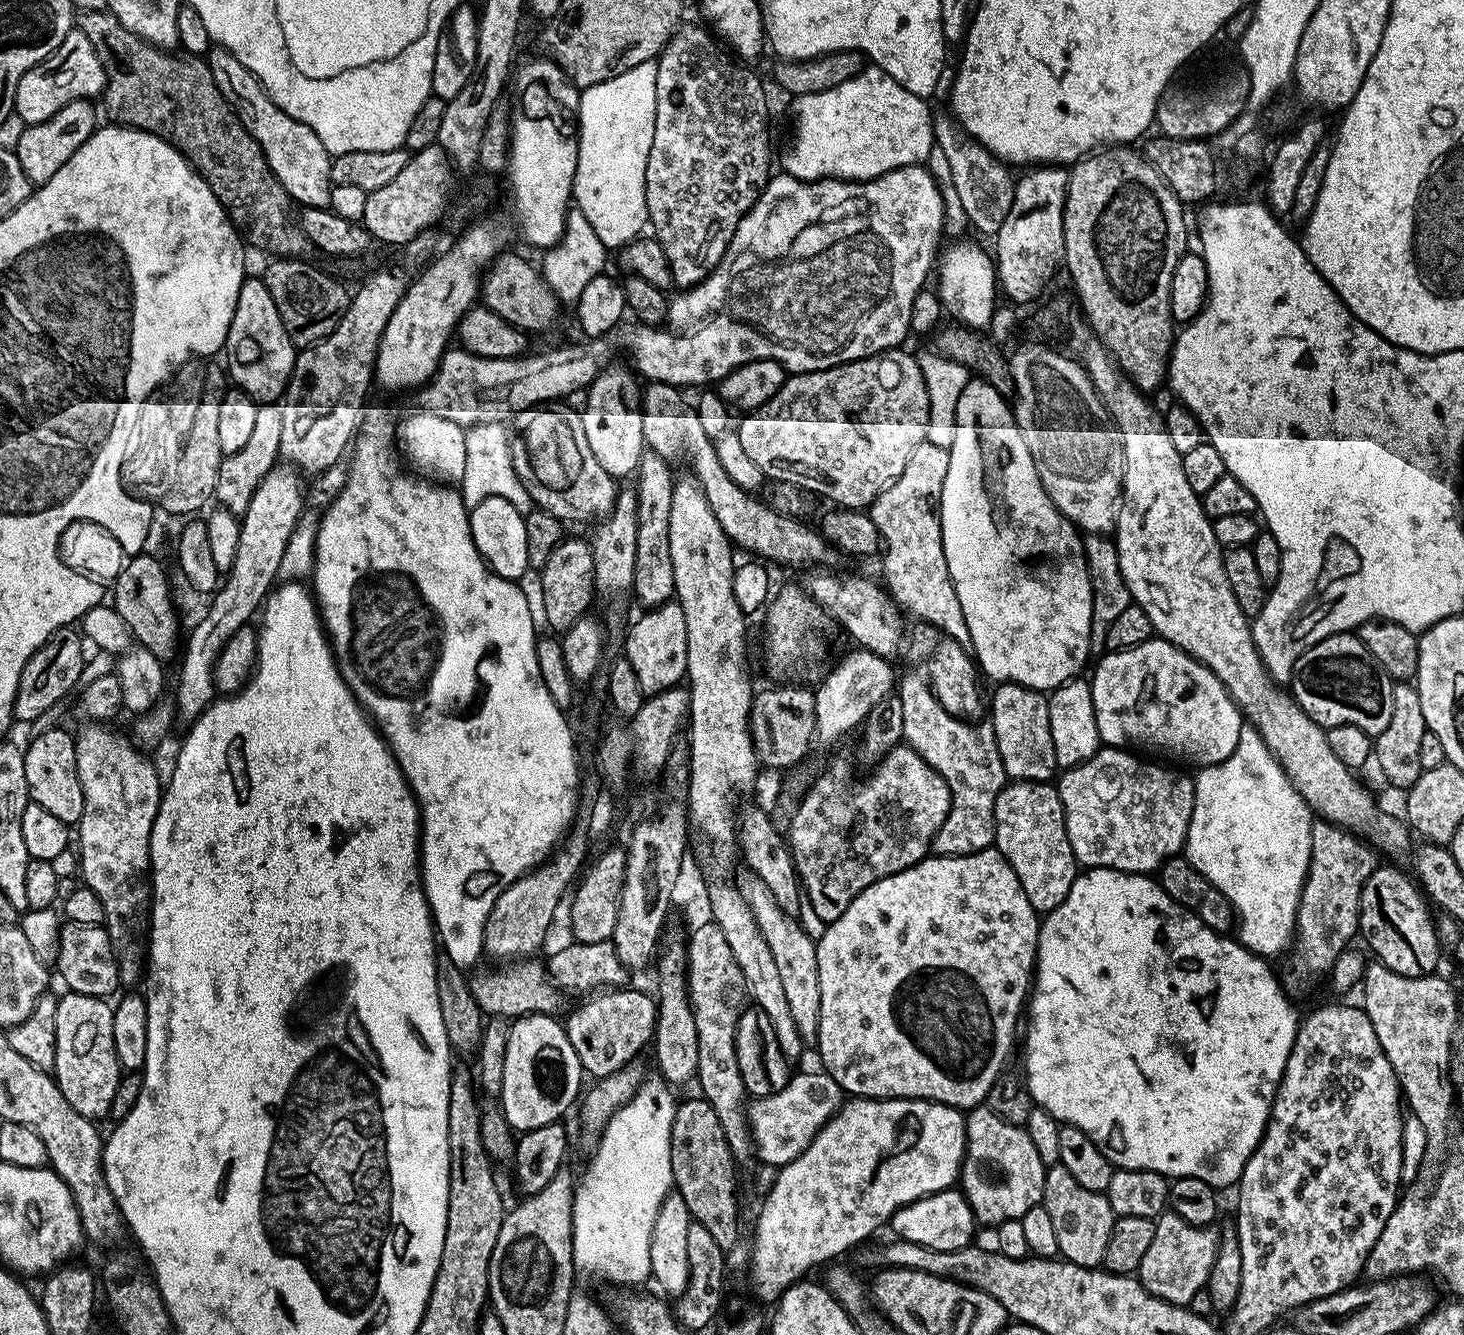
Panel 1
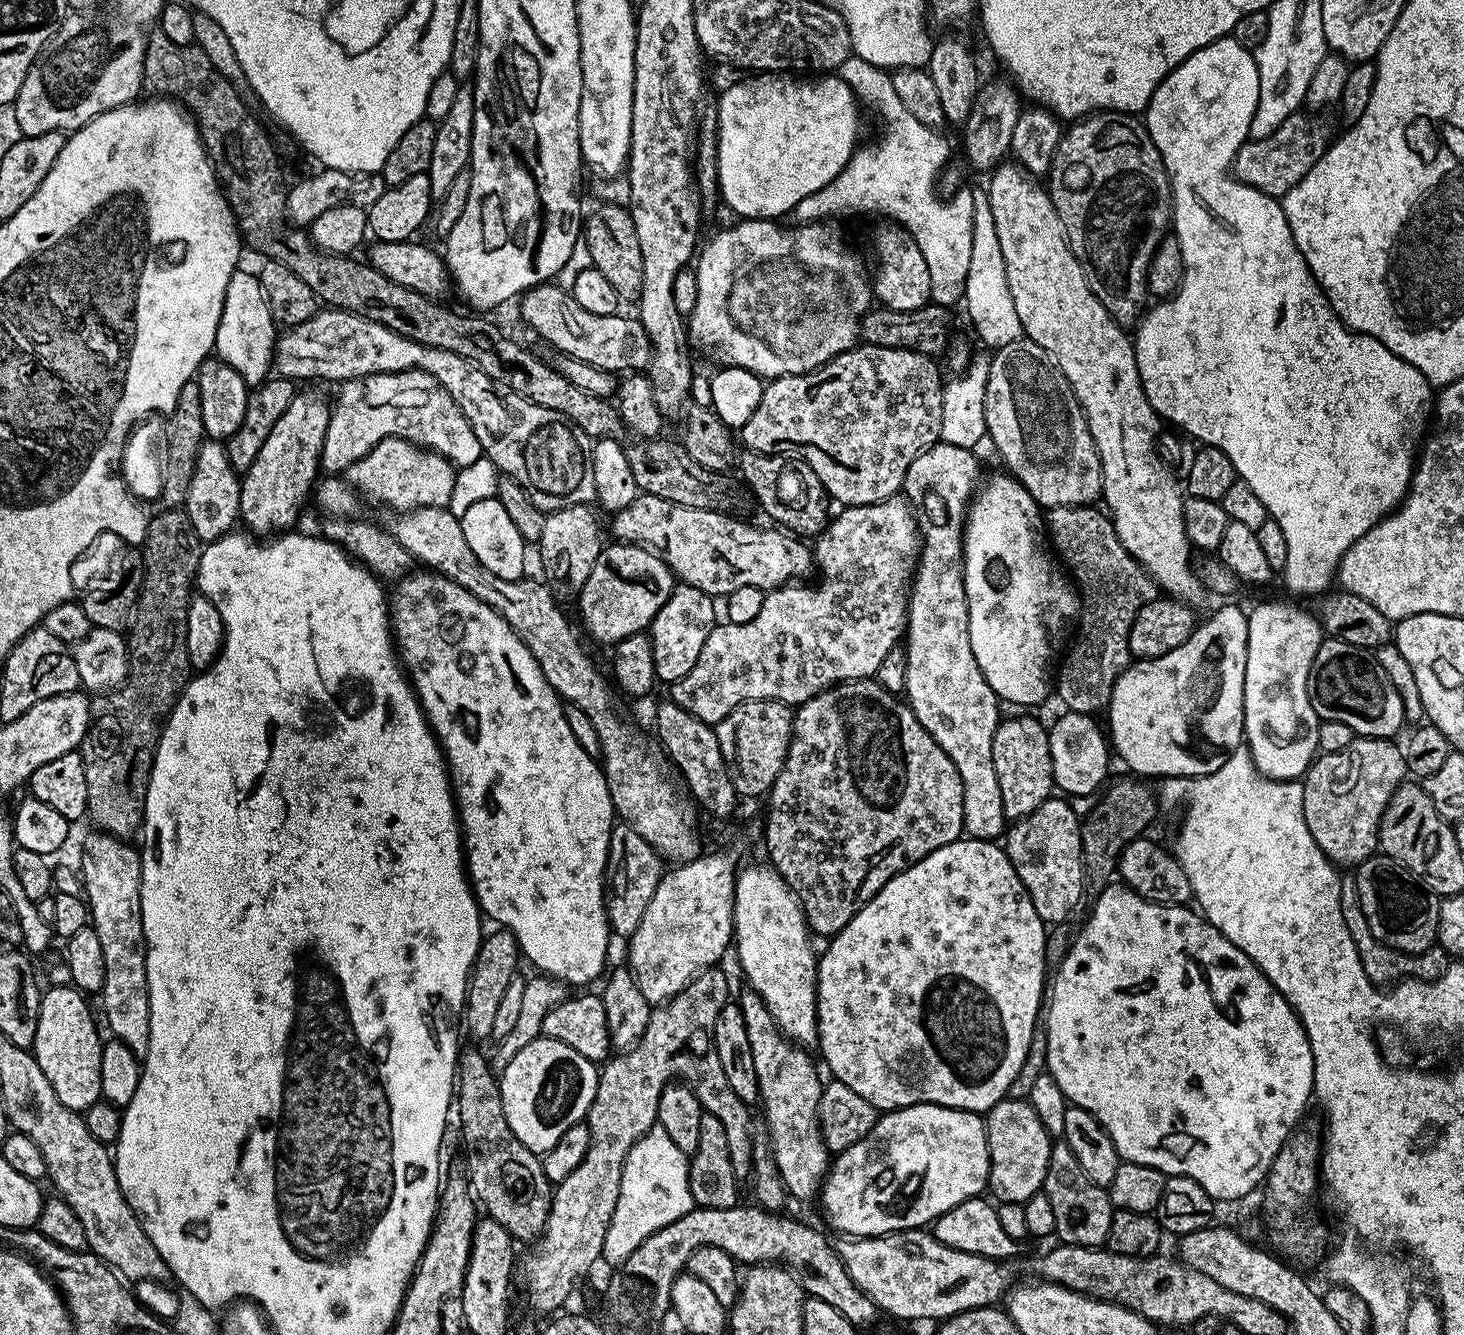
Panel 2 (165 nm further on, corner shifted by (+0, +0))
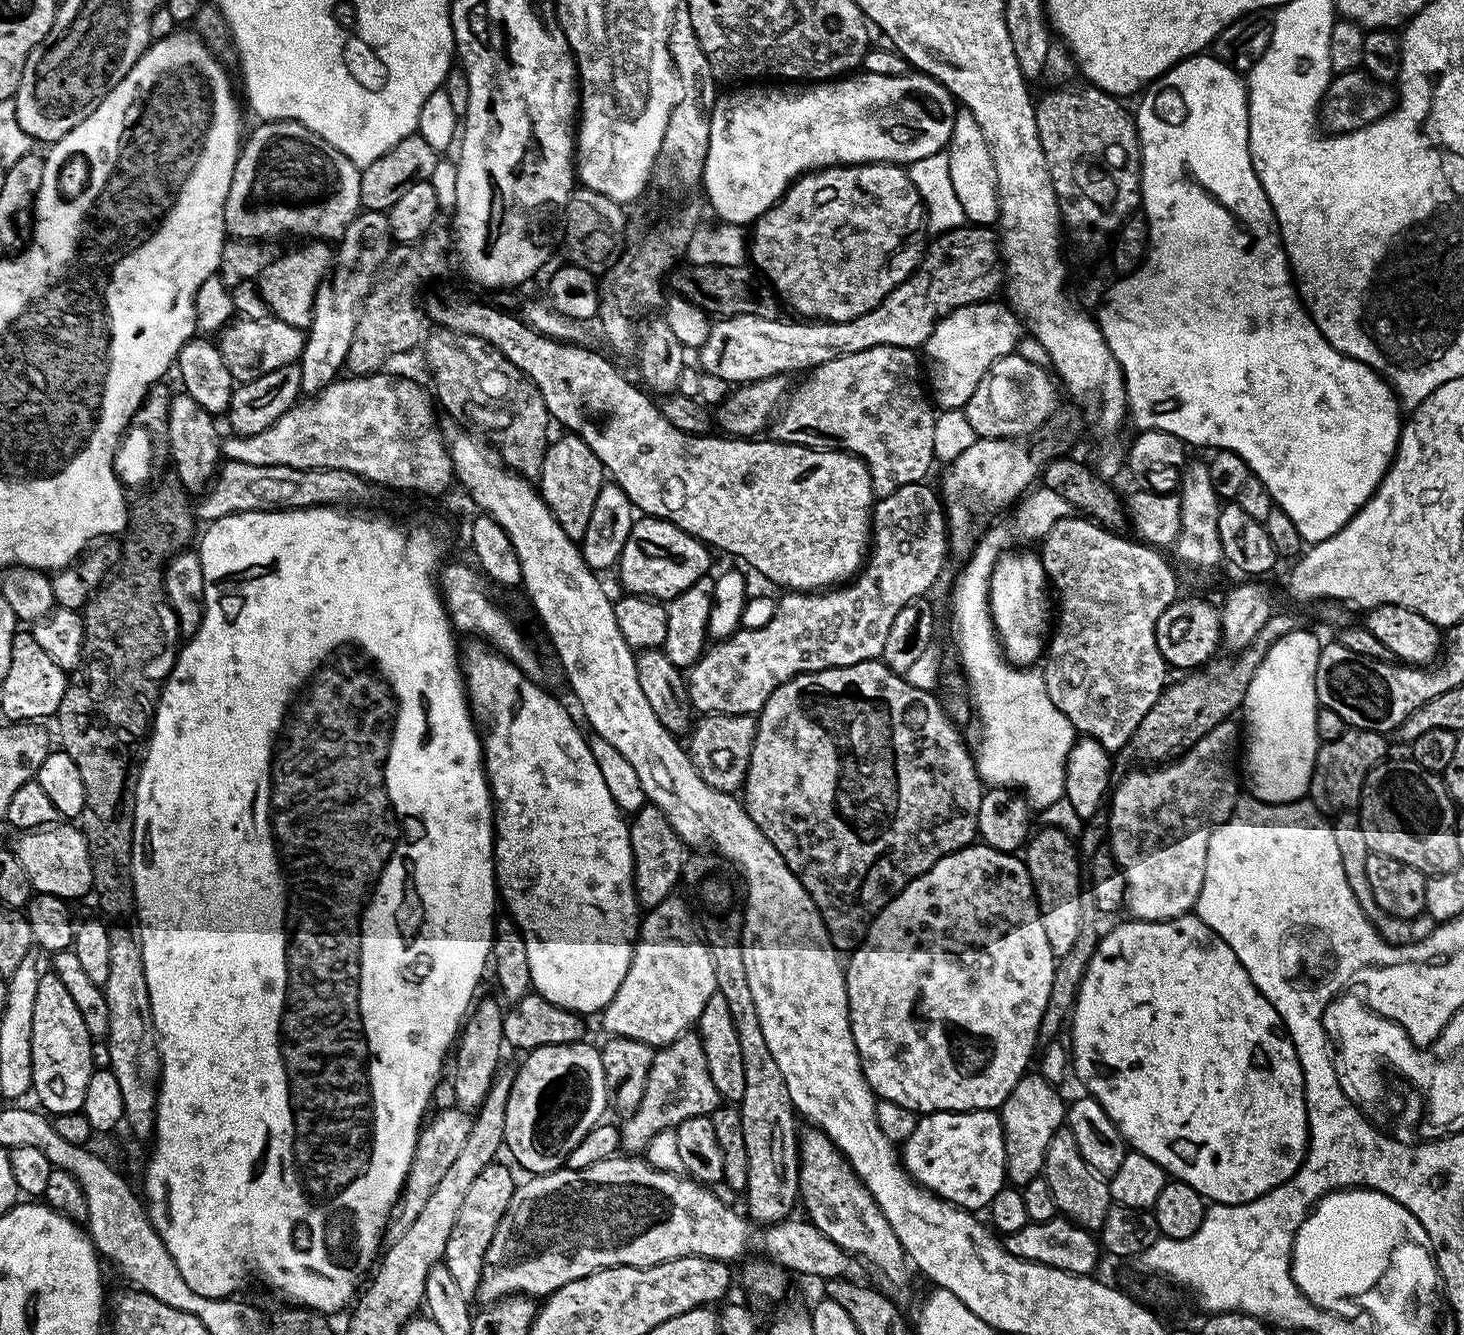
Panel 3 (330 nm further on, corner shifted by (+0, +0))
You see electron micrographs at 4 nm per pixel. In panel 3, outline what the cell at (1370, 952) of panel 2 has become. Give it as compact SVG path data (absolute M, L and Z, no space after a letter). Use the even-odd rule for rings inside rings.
M1349 810L1339 813L1331 821L1331 825L1334 830L1334 839L1338 845L1338 854L1342 858L1342 870L1346 874L1346 882L1350 882L1350 890L1354 890L1354 898L1358 898L1358 906L1362 906L1366 918L1375 926L1380 936L1390 944L1406 945L1415 944L1416 941L1428 937L1438 923L1429 912L1423 911L1413 920L1403 920L1386 914L1386 910L1382 910L1382 906L1378 906L1374 894L1370 891L1370 877L1366 874L1366 858L1370 853L1366 846L1366 834L1362 830L1359 811Z

